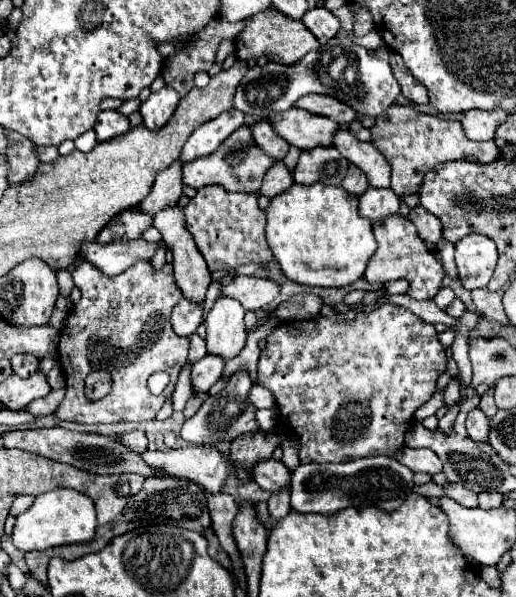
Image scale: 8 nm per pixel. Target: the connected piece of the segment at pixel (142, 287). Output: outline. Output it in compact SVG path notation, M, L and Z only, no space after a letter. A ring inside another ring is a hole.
M144 260L144 262L136 262L126 272L108 278L108 276L100 274L100 270L92 270L92 266L80 262L74 268L72 278L74 278L74 284L80 288L82 298L78 304L72 306L68 320L66 320L64 328L60 330L58 354L60 354L60 364L62 364L62 370L66 376L66 398L58 406L56 416L60 420L82 422L82 424L152 420L158 414L158 410L162 408L164 400L172 394L178 374L180 374L180 368L188 360L188 338L176 336L170 326L172 308L184 296L182 290L176 286L172 266L164 264L160 270L156 270L150 262ZM96 370L106 370L112 376L112 390L102 400L88 402L84 396L84 380L90 372L96 372ZM154 372L170 374L170 384L158 396L150 394L150 390L146 386L150 374L154 374Z

